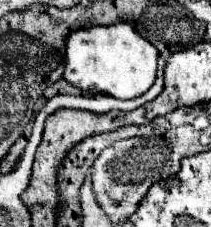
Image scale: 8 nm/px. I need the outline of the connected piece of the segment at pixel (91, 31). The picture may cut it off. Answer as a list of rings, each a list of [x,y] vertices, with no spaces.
[[[129,24],[93,26],[71,32],[65,38],[63,80],[85,92],[109,94],[115,98],[133,98],[145,94],[157,76],[157,48],[139,36]]]

